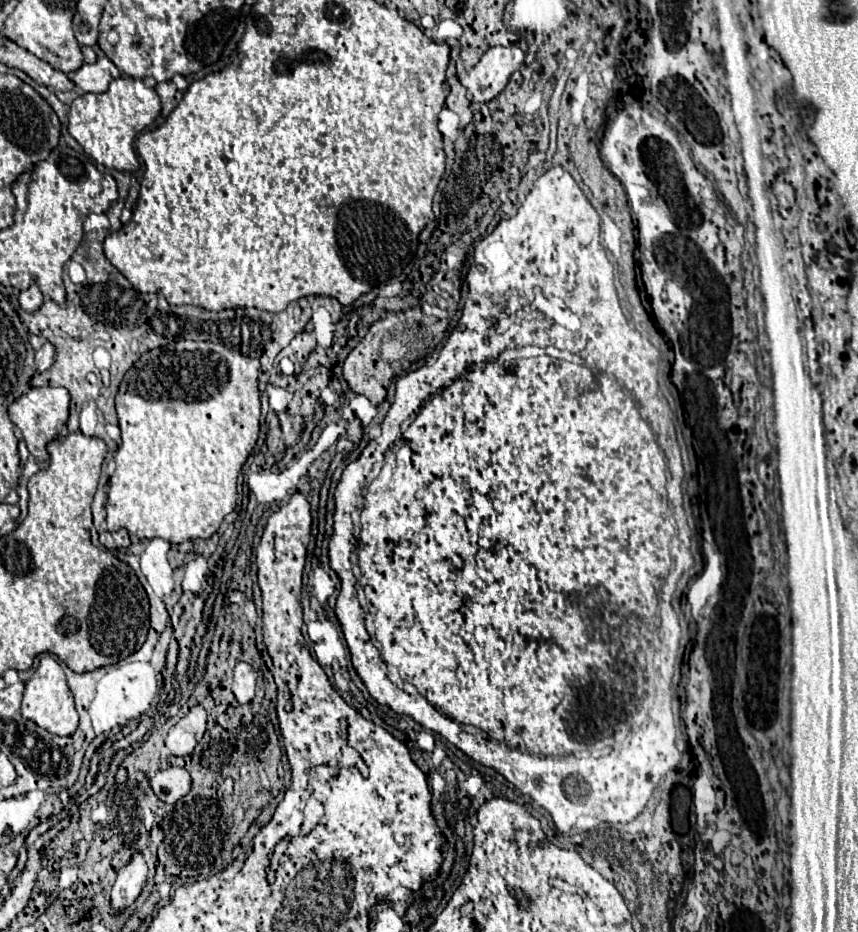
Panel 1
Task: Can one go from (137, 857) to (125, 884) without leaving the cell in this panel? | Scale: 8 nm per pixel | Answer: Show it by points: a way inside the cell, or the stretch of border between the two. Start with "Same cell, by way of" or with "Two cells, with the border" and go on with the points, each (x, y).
Same cell, by way of (136, 873)

